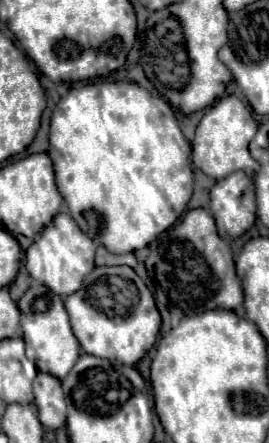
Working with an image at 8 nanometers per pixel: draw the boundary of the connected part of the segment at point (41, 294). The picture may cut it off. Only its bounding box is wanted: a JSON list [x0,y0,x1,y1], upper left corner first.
[18,283,80,379]

